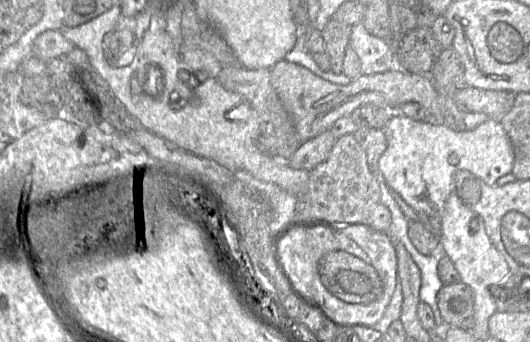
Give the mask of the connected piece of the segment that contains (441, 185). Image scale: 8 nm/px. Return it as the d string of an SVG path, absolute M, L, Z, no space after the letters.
M395 111L383 128L387 148L378 166L387 185L417 213L442 213L446 199L455 191L454 175L458 170L468 170L488 185L496 184L498 178L512 172L514 150L500 121L489 118L473 130L456 131L443 123L430 119L416 121Z

